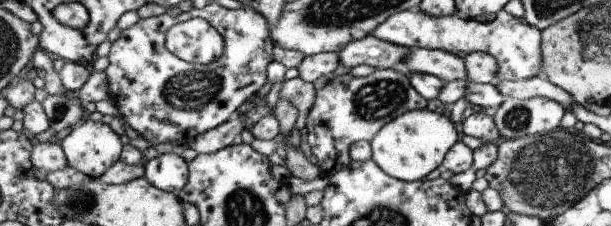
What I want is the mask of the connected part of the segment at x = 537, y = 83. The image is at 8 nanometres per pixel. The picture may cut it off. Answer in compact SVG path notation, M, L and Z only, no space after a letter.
M534 75L533 77L521 81L502 81L496 84L497 91L504 99L529 99L532 97L544 97L558 102L564 108L569 109L570 103L573 102L571 96L548 82L542 75Z

